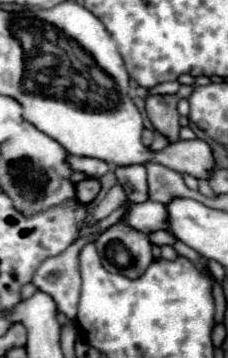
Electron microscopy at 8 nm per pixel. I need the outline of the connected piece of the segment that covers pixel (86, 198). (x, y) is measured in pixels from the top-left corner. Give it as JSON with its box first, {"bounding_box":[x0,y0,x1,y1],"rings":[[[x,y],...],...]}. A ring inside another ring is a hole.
{"bounding_box":[76,179,100,205],"rings":[[[84,179],[84,181],[76,183],[76,199],[78,199],[80,203],[84,203],[84,205],[92,203],[92,201],[96,199],[98,191],[100,191],[98,179]]]}

